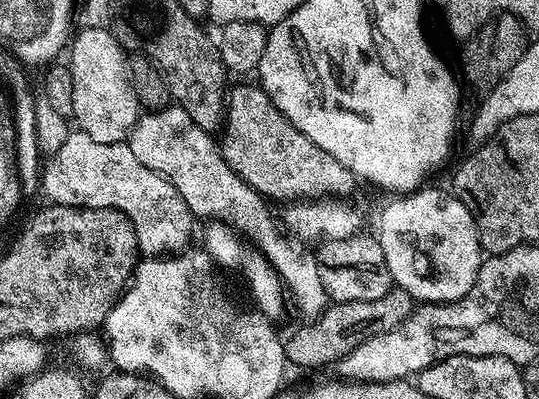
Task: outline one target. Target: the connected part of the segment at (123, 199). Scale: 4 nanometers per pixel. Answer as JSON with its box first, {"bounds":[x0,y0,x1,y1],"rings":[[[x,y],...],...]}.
{"bounds":[42,132,194,256],"rings":[[[70,132],[66,136],[66,142],[62,144],[62,148],[58,148],[42,166],[42,194],[48,197],[49,203],[58,206],[85,206],[86,208],[112,208],[118,212],[122,212],[127,216],[134,232],[136,233],[136,245],[139,253],[144,256],[164,256],[169,252],[180,252],[189,245],[188,237],[192,234],[192,222],[194,216],[190,212],[190,208],[186,204],[186,200],[182,200],[182,196],[174,188],[174,184],[170,184],[162,175],[156,174],[150,168],[146,168],[146,164],[142,164],[138,160],[138,156],[134,156],[134,152],[130,152],[130,148],[124,142],[115,142],[114,144],[98,144],[98,140],[90,140],[90,136],[86,136],[83,132]]]}

